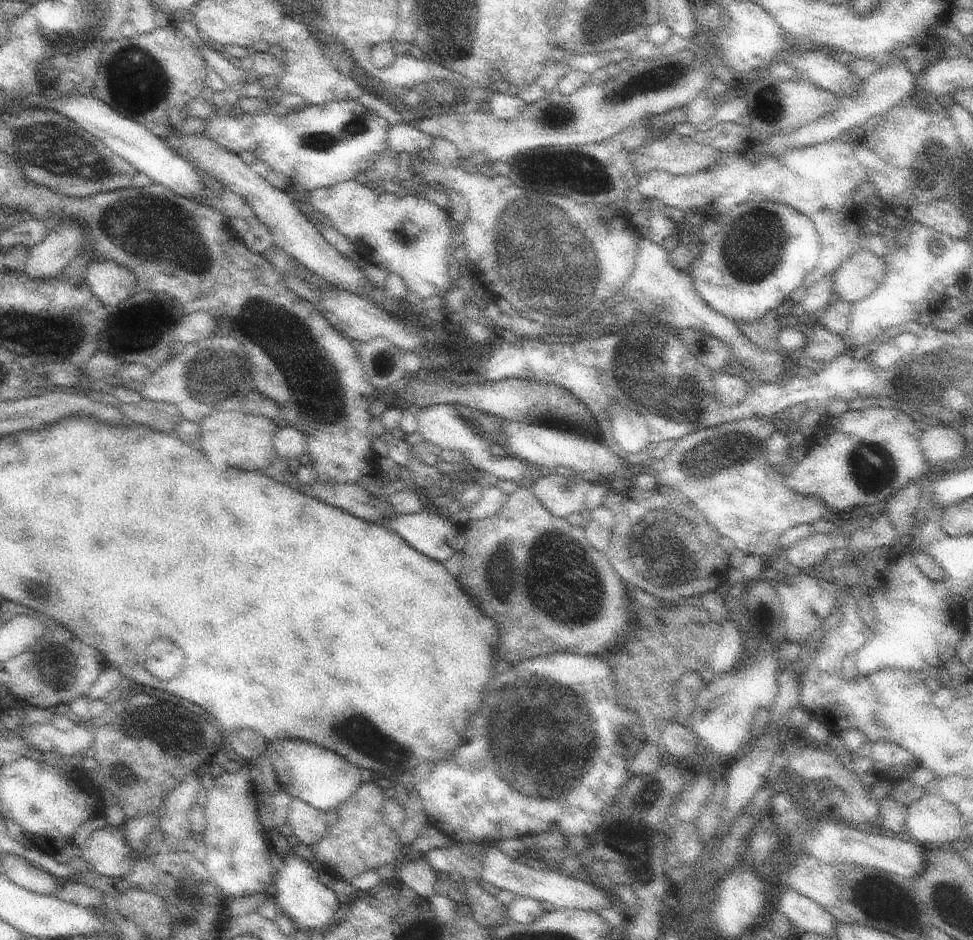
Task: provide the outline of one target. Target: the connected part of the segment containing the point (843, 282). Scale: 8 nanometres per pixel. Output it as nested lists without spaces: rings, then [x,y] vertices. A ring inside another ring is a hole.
[[[867,246],[853,254],[833,276],[835,292],[843,302],[859,302],[869,298],[885,280],[887,262],[875,256]]]

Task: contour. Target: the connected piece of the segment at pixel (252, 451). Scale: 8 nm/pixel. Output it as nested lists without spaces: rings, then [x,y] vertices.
[[[211,412],[201,424],[199,424],[199,444],[201,450],[211,460],[223,460],[225,464],[239,468],[243,472],[263,472],[279,454],[275,450],[275,434],[277,424],[261,414],[243,414],[243,412]]]

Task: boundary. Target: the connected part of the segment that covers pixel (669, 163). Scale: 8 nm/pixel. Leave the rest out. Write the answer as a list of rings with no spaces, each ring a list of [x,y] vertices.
[[[651,138],[651,144],[645,142],[645,146],[641,146],[639,150],[629,152],[629,160],[639,178],[651,170],[669,172],[675,176],[695,174],[717,162],[721,156],[721,148],[715,150],[713,144],[687,140],[681,146],[671,146],[655,138]]]

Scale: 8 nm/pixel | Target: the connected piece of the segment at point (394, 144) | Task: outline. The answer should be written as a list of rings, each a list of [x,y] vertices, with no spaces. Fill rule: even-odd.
[[[395,124],[389,128],[387,134],[387,142],[389,148],[393,148],[395,152],[403,154],[417,154],[417,152],[425,152],[433,148],[433,138],[427,136],[425,132],[413,128],[411,124]]]

